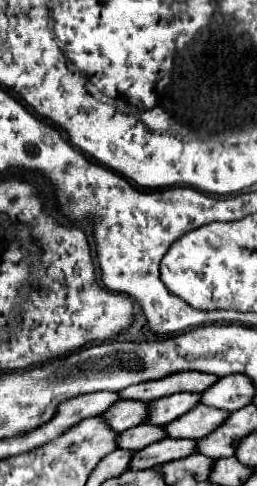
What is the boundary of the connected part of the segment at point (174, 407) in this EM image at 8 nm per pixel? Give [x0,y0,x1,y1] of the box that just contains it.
[148,393,200,425]

